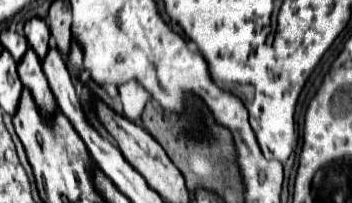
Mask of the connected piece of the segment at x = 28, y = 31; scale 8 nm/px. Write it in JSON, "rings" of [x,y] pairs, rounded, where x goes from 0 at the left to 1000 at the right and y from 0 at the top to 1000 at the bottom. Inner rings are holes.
{"rings":[[[94,84],[71,113],[65,133],[71,153],[71,182],[82,202],[82,222],[94,232],[94,251],[122,291],[134,241],[139,241],[139,133],[134,133],[134,103],[116,94],[116,84]]]}

